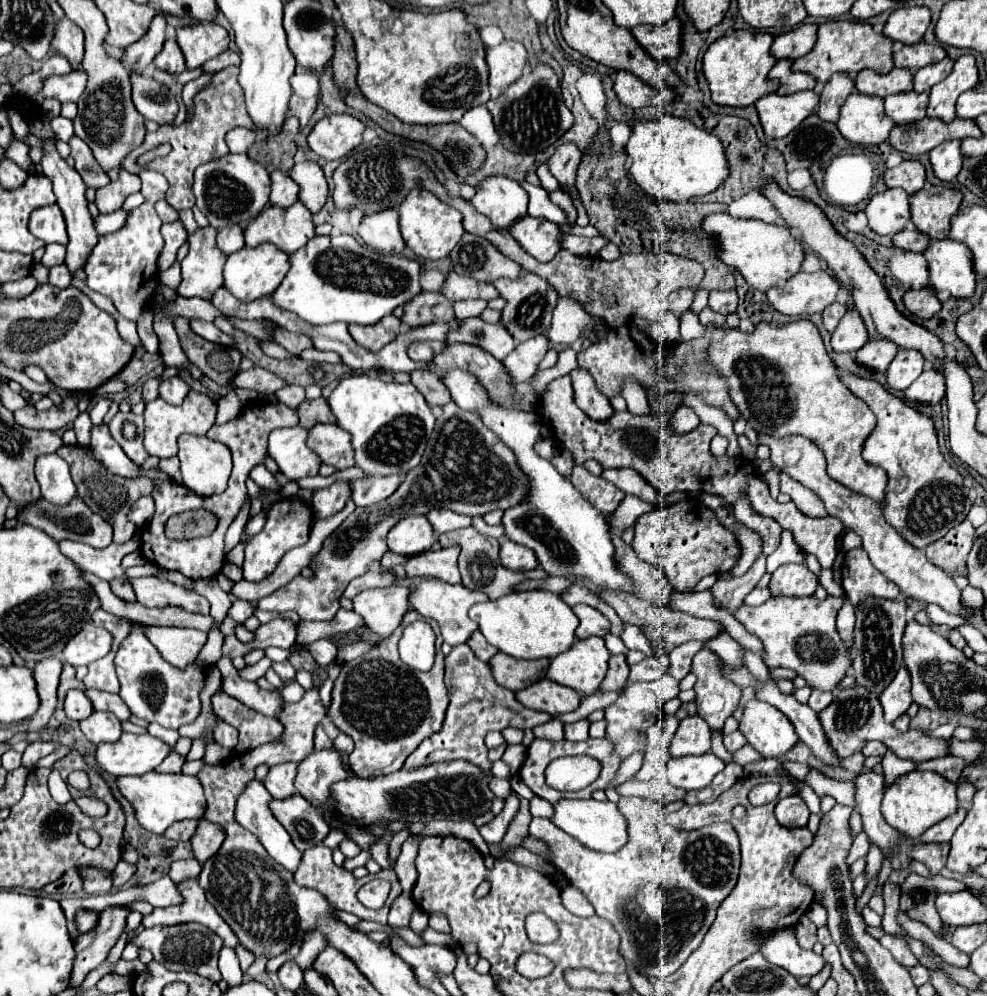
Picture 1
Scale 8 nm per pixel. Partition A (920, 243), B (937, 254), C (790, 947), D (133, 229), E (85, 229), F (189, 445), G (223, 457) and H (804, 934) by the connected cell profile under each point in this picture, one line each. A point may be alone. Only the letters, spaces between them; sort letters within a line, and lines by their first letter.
A
B
C
D
E
F G
H

